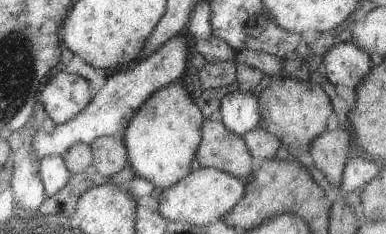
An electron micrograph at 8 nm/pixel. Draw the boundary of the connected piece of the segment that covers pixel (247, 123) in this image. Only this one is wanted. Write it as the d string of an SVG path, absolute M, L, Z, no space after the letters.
M233 87L221 98L218 109L223 126L237 136L259 125L260 114L257 99L251 92L241 94Z

